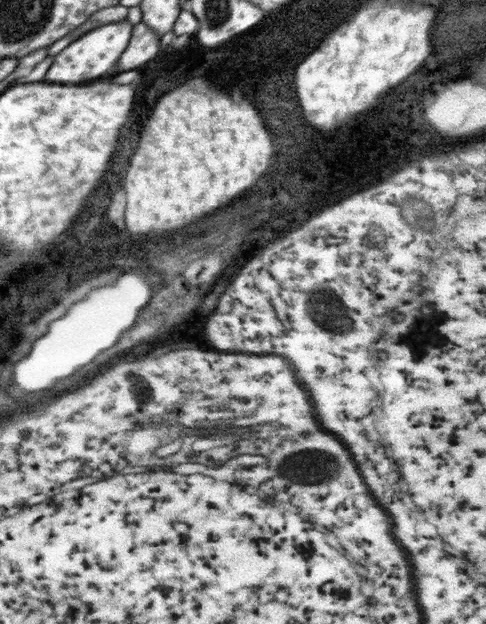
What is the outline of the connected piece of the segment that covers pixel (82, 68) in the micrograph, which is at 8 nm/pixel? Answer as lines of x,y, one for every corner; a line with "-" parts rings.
127,19
118,23
108,23
103,27
94,29
76,39
76,43
70,43
61,53
54,57
54,62
50,65
45,74
44,81
56,83
56,85
82,85
97,81
103,77
112,76
119,65
120,58
131,43
132,23

